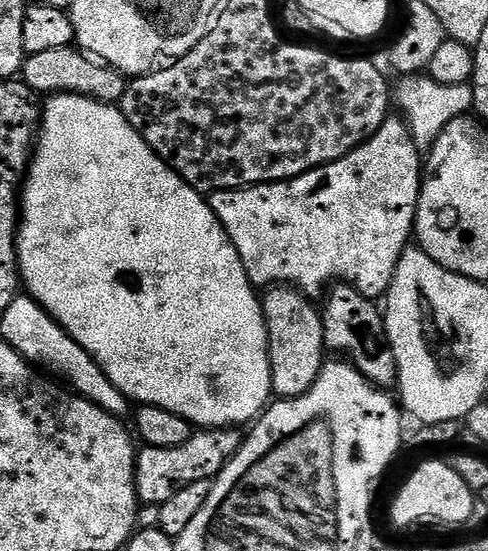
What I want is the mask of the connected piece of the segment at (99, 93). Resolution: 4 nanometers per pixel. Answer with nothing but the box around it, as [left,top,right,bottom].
[21,47,128,102]

